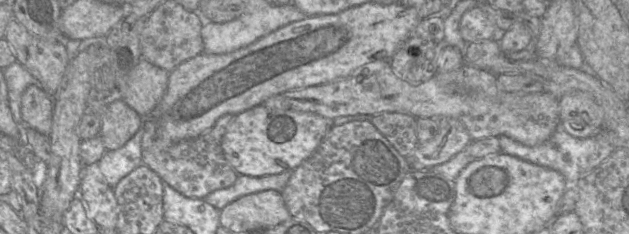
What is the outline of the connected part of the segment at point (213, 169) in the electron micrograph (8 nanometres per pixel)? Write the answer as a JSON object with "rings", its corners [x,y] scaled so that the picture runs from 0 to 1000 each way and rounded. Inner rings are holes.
{"rings":[[[358,487],[321,577],[258,628],[250,585],[251,504],[231,504],[226,594],[227,701],[248,735],[259,778],[296,842],[324,850],[339,816],[362,803],[374,782],[378,744],[356,675],[353,594],[374,491]]]}

